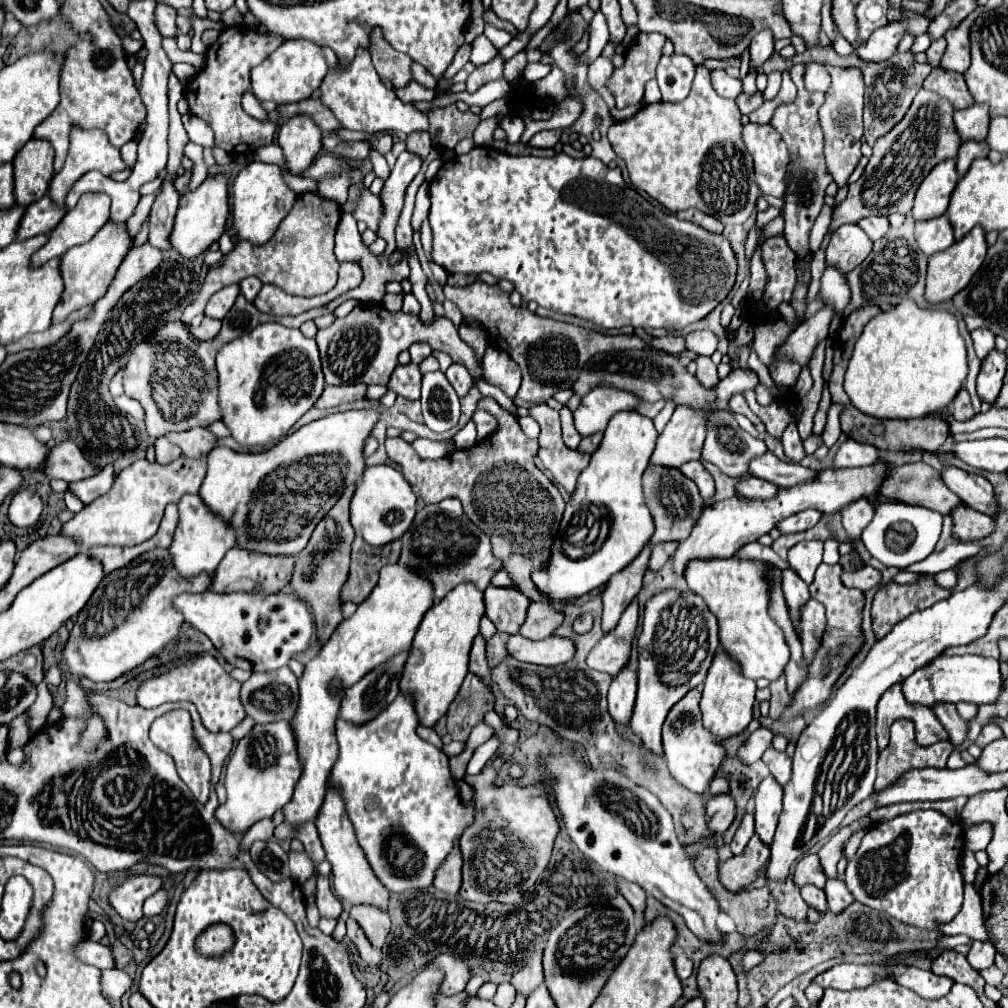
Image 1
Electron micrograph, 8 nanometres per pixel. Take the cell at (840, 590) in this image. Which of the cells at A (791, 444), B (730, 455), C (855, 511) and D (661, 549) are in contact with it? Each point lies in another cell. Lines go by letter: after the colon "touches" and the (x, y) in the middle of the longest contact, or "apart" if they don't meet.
A: apart
B: apart
C: apart
D: apart

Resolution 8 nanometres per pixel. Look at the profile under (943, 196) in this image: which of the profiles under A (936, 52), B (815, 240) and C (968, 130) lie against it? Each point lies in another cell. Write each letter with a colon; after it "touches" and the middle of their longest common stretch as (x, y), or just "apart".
A: apart
B: apart
C: apart

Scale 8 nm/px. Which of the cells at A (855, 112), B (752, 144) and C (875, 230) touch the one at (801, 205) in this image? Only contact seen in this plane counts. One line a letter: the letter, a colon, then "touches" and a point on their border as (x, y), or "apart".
A: touches (823, 138)
B: touches (788, 155)
C: apart

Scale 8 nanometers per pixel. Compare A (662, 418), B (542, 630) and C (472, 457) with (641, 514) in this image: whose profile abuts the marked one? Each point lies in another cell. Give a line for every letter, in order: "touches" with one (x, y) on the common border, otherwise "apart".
A: touches (655, 427)
B: touches (555, 608)
C: touches (549, 560)

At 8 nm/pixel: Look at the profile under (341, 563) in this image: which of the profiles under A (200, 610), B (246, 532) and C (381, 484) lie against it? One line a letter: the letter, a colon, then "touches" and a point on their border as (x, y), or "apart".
A: touches (309, 609)
B: touches (324, 516)
C: touches (349, 511)

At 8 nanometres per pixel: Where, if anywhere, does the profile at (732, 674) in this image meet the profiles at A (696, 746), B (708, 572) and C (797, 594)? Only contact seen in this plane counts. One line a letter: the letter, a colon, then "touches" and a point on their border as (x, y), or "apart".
A: touches (702, 721)
B: touches (736, 664)
C: apart

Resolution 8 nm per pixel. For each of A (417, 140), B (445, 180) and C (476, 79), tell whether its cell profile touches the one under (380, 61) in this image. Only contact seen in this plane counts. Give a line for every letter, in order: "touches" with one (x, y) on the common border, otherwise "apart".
A: apart
B: apart
C: apart

